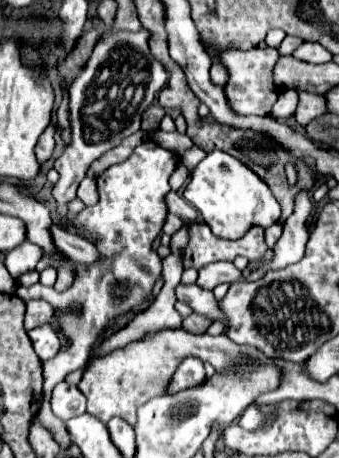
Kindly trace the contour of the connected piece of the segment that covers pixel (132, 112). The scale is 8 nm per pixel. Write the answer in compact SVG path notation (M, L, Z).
M117 32L101 38L79 74L77 82L69 90L69 122L71 122L71 142L65 152L57 158L55 168L59 172L59 182L53 188L53 198L57 202L57 226L67 228L67 204L91 162L101 158L103 152L115 148L127 136L141 128L141 116L151 106L155 96L167 84L165 68L149 52L149 34L139 32Z

